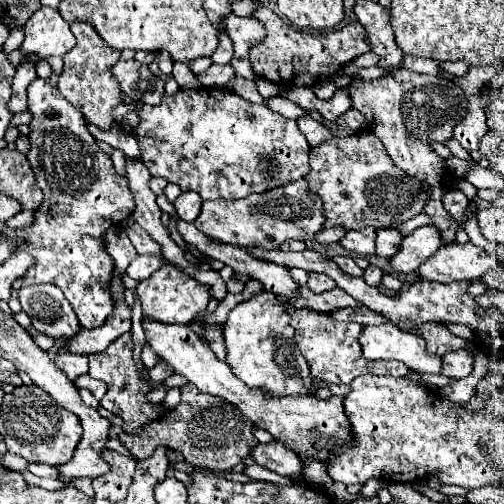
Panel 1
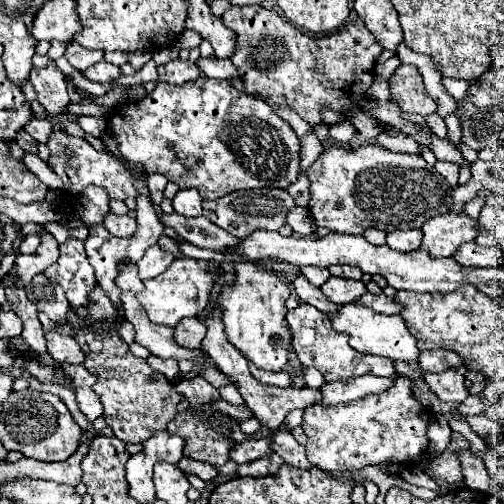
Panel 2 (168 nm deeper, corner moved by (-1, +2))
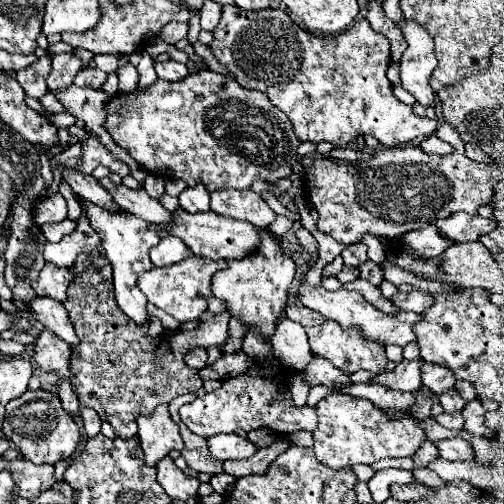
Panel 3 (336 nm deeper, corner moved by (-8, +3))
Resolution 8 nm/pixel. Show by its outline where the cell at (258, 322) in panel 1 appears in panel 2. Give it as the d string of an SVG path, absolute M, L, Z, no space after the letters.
M237 263L237 281L233 287L225 287L219 303L223 307L223 325L229 337L229 343L237 347L247 361L265 371L283 371L289 365L291 333L287 329L287 307L289 287L271 271L263 271L253 263Z

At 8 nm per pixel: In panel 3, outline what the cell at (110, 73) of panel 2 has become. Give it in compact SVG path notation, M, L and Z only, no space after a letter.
M82 68L78 74L76 74L76 78L74 78L74 84L76 86L84 86L84 88L94 88L94 90L98 90L98 88L102 88L102 84L106 82L106 74L102 72L102 70L98 70L98 68Z

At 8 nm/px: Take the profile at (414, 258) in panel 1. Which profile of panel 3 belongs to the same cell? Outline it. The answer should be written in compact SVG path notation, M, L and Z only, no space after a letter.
M456 212L444 220L438 220L436 226L440 228L442 236L450 238L452 242L474 242L482 234L488 234L490 230L496 228L494 218L484 218L484 216L470 216L466 212Z

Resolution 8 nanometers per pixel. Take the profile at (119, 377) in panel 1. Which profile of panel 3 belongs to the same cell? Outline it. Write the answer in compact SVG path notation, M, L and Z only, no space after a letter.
M94 252L88 272L82 272L70 282L68 298L64 300L76 336L80 338L80 344L72 346L70 380L76 388L80 406L96 410L102 422L110 422L114 426L116 436L130 438L138 432L138 416L148 416L158 404L168 404L176 396L202 388L198 370L188 368L184 356L196 346L208 348L216 342L224 344L228 338L230 314L224 312L214 316L206 312L198 330L164 330L158 336L150 336L149 322L132 324L132 320L128 320L128 316L118 308L112 290L112 266L106 256Z

